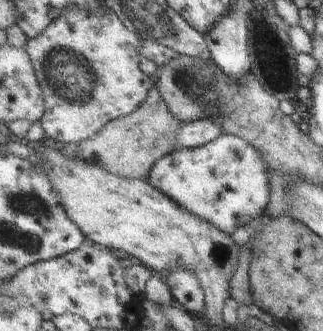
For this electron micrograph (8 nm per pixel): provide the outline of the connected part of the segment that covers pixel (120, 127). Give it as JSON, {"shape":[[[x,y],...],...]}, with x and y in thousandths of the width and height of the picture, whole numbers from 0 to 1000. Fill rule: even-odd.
{"shape":[[[477,266],[464,272],[458,296],[440,311],[440,320],[418,332],[402,350],[372,353],[347,369],[334,372],[334,381],[303,399],[291,417],[266,420],[238,432],[201,432],[189,450],[192,465],[217,483],[266,483],[266,489],[300,492],[303,502],[322,505],[334,520],[359,526],[359,532],[378,532],[378,538],[409,541],[452,541],[452,532],[464,526],[471,502],[508,477],[517,465],[545,453],[545,405],[551,393],[570,381],[570,369],[557,369],[514,320],[514,308],[495,290],[495,272]]]}

